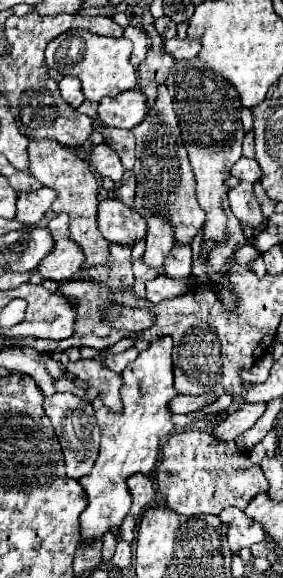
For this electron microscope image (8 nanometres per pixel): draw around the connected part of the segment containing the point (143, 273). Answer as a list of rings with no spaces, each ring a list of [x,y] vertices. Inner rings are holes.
[[[139,257],[135,263],[133,263],[133,273],[135,273],[135,285],[133,285],[133,291],[137,297],[145,297],[145,283],[149,279],[155,279],[159,277],[161,273],[155,273],[155,269],[149,269],[143,261],[143,257]]]

